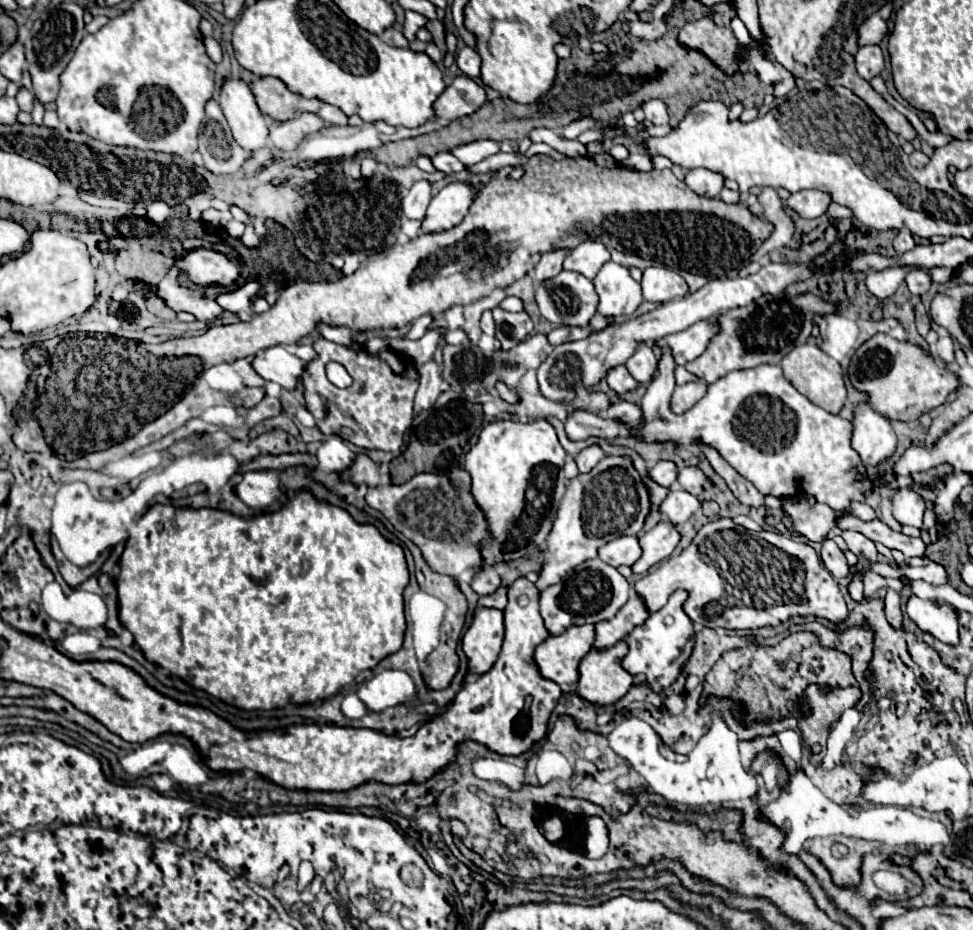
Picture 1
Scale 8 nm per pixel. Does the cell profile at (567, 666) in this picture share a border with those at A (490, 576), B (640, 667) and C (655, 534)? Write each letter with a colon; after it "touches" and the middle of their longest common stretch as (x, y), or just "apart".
A: apart
B: apart
C: apart

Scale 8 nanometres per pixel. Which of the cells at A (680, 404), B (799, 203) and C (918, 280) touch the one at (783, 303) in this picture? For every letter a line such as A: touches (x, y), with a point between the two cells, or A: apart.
A: touches (703, 381)
B: apart
C: apart

